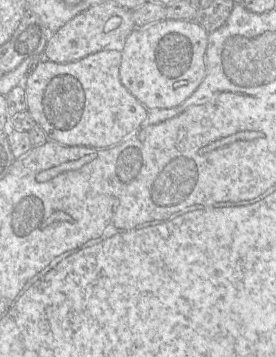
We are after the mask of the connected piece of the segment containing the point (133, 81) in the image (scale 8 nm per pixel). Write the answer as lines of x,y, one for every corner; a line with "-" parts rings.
164,19
147,27
135,28
126,38
121,51
121,83
149,111
180,105
193,94
206,75
208,34
193,20

